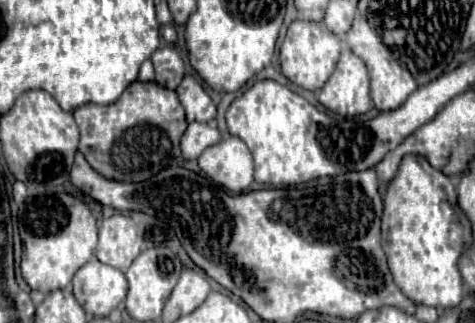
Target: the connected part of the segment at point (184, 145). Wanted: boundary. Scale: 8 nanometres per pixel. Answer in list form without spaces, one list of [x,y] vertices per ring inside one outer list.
[[[189,123],[187,131],[181,137],[181,151],[185,159],[197,159],[207,147],[223,139],[221,131],[209,123]]]

